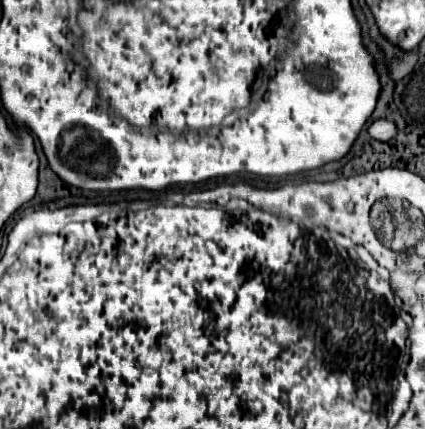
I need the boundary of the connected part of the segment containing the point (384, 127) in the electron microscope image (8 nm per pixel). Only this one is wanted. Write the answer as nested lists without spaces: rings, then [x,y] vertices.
[[[375,120],[375,122],[369,126],[367,132],[369,132],[371,138],[375,138],[375,140],[379,140],[379,142],[389,142],[389,140],[395,136],[397,128],[395,128],[395,124],[393,124],[391,120]]]

